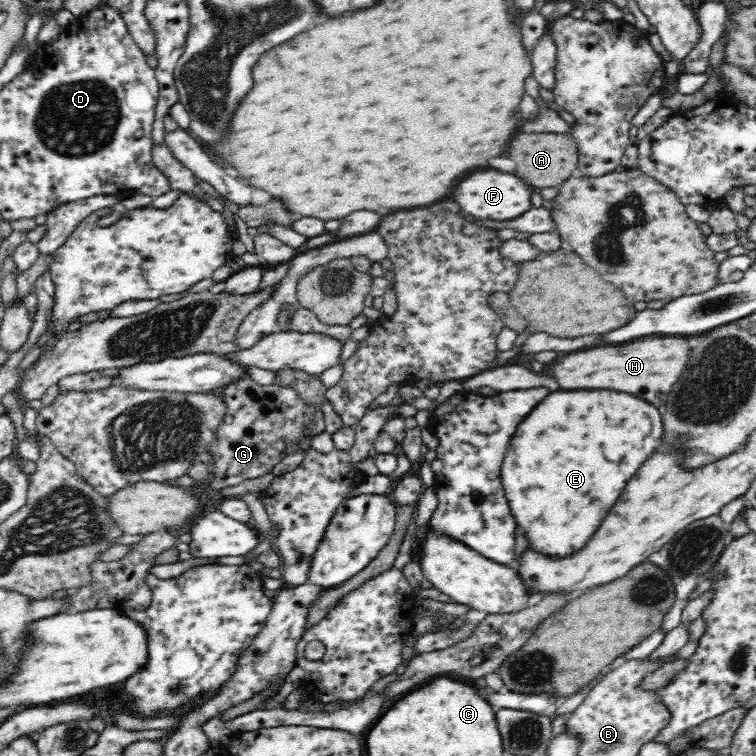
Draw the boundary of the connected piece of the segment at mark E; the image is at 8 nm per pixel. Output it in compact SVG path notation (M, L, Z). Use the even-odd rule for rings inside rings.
M574 390L548 394L518 426L502 466L502 486L512 514L530 538L530 544L550 558L580 550L602 524L624 486L663 445L659 407L616 390Z

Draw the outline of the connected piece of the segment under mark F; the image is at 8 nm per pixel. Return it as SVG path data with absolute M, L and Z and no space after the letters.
M498 170L476 172L464 178L460 184L456 184L452 190L452 198L460 206L460 212L476 218L492 218L492 220L512 220L524 214L526 210L530 210L530 194L532 190L520 178Z

